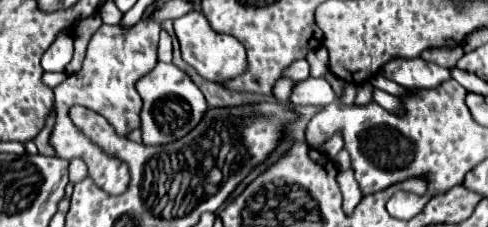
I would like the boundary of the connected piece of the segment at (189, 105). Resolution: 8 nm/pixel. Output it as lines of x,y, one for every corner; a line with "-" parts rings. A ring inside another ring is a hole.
159,62
143,80
139,80
137,92
143,100
141,108
141,134
147,146
165,146
187,136
205,116
207,102
201,90
191,82
191,78
181,72
175,64

